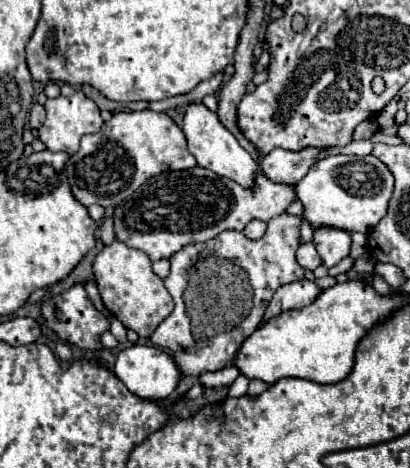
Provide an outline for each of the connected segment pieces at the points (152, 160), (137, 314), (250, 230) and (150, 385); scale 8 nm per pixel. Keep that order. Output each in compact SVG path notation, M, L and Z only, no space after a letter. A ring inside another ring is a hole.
M118 112L108 120L98 134L88 134L80 142L80 150L66 162L68 184L74 198L82 206L100 204L114 208L136 192L148 178L164 170L194 168L196 158L186 146L184 132L162 112Z
M114 240L98 252L94 260L94 276L102 302L110 310L110 314L142 338L148 338L158 328L158 324L166 316L170 316L174 308L172 296L168 294L164 282L154 274L150 258L120 240Z
M252 220L252 224L248 224L248 226L244 228L244 234L246 234L248 238L252 238L252 240L262 238L262 236L266 234L266 222L262 222L262 220Z
M134 344L118 354L114 374L126 384L126 388L134 396L144 400L162 400L170 396L176 384L180 382L180 372L176 372L176 364L172 364L172 358L164 350L154 346L140 346L140 344Z

